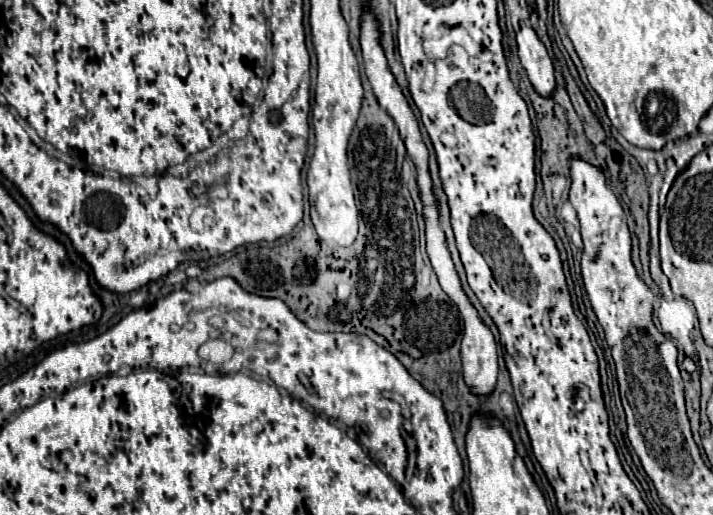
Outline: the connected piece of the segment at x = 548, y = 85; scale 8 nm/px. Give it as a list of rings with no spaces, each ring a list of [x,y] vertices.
[[[522,24],[518,32],[518,56],[536,94],[542,98],[552,98],[556,88],[554,66],[546,52],[546,46],[538,40],[536,32],[528,24]]]

